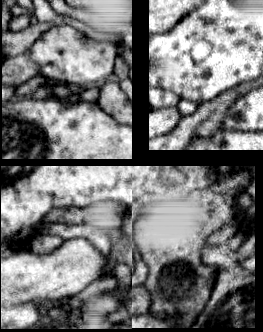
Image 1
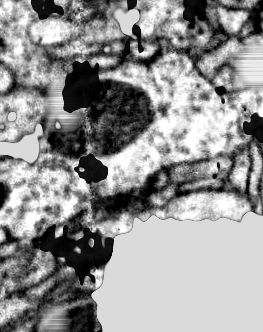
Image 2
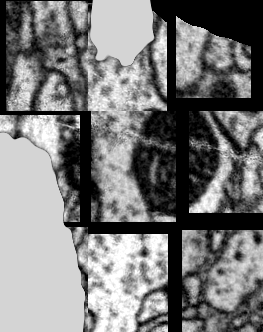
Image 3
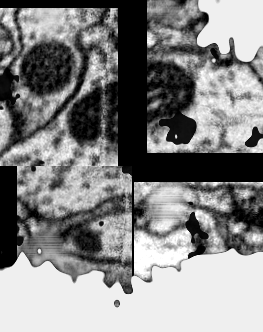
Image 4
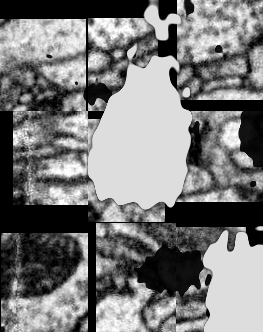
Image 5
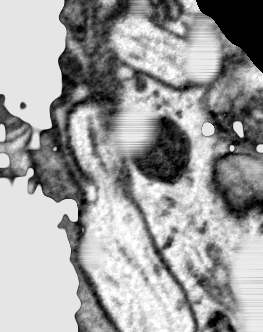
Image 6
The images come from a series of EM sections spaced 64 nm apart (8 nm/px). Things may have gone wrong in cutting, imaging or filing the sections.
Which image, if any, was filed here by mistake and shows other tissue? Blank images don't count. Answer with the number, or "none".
6

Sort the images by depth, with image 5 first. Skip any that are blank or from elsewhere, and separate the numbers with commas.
5, 2, 3, 1, 4

